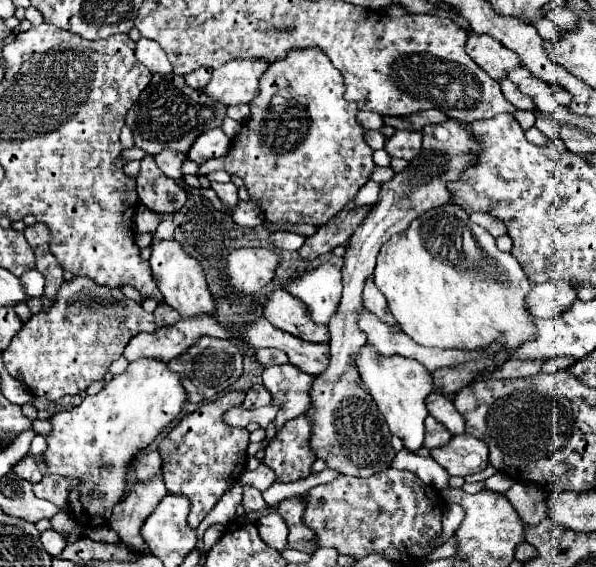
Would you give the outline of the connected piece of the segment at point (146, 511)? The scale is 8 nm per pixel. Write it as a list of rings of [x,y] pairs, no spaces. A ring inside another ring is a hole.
[[[160,473],[156,477],[150,477],[148,481],[134,483],[122,503],[116,503],[110,517],[110,527],[120,535],[120,541],[124,541],[136,551],[146,549],[146,543],[140,537],[140,527],[152,513],[154,505],[160,501],[160,497],[164,497],[164,493],[166,487],[164,477]]]

